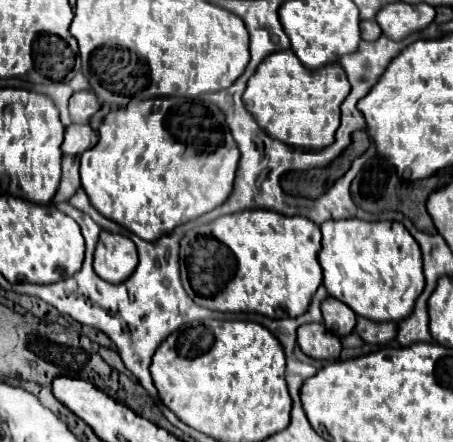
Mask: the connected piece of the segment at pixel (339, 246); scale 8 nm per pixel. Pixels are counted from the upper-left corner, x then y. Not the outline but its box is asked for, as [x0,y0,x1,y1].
[320,219,424,321]

